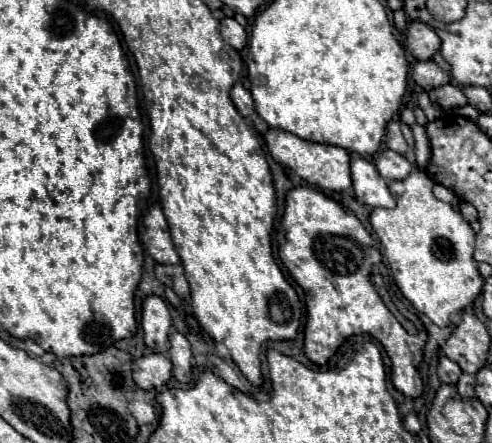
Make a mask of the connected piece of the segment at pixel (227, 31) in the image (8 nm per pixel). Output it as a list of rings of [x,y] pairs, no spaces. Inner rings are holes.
[[[224,17],[220,21],[220,25],[222,25],[222,39],[228,45],[232,45],[234,49],[240,51],[246,45],[246,31],[244,31],[244,27],[232,17]]]

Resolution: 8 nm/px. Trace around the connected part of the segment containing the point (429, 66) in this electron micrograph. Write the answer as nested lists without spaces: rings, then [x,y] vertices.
[[[418,61],[412,69],[412,79],[424,91],[432,91],[432,89],[438,89],[438,87],[450,83],[450,73],[440,69],[434,61]]]

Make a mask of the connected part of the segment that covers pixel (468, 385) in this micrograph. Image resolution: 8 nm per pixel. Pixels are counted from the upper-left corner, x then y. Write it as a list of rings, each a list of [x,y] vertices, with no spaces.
[[[462,373],[460,381],[456,383],[458,393],[460,393],[462,397],[468,397],[468,399],[474,397],[474,385],[476,385],[476,379],[474,379],[474,375],[468,375],[468,373]]]

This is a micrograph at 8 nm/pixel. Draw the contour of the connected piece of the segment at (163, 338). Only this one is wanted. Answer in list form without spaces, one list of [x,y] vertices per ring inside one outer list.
[[[158,295],[146,297],[142,305],[142,329],[144,329],[144,341],[146,345],[156,353],[168,353],[170,349],[170,329],[172,329],[172,317],[170,311]]]

